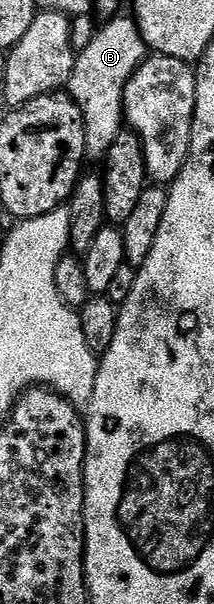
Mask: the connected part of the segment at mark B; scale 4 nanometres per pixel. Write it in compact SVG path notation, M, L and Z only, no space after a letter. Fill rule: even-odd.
M116 16L107 21L96 32L87 48L75 55L66 83L69 97L81 115L86 117L85 143L89 149L92 147L100 150L99 152L106 152L117 134L121 133L124 122L123 86L144 61L148 52L135 21L131 17L122 17ZM88 116L92 118L89 119Z

